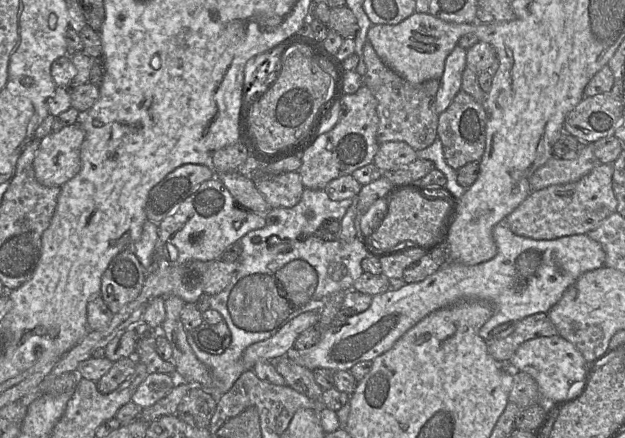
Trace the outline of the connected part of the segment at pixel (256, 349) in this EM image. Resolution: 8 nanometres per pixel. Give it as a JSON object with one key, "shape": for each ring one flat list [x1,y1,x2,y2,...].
{"shape":[[304,312,280,329,272,337,250,345,242,355,245,370,252,370,260,360,270,361,273,358,285,355,294,348,297,337,305,330,318,325,319,313]]}

